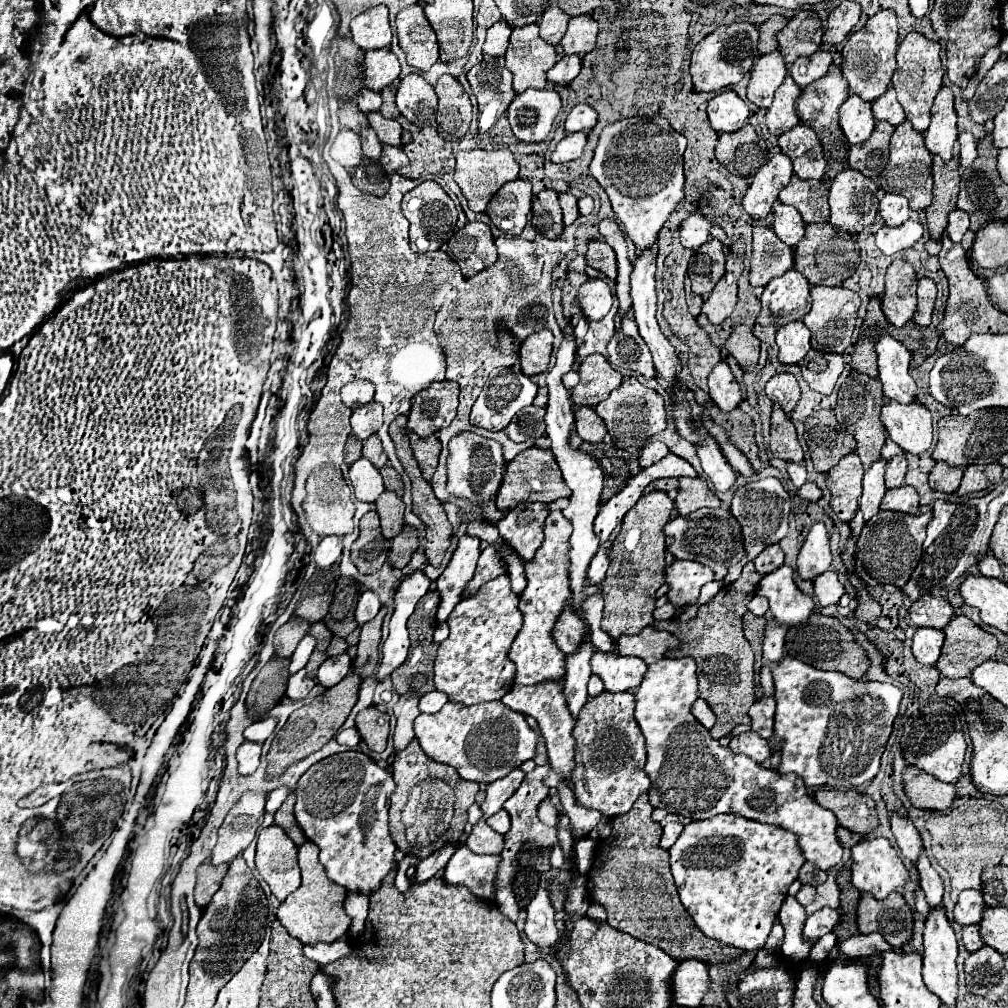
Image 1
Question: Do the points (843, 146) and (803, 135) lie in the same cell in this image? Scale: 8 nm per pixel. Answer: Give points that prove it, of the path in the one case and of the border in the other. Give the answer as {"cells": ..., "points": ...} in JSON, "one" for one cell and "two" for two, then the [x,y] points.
{"cells":"two","points":[[801,123],[805,123],[813,128],[823,145],[823,152],[827,159],[827,169],[822,179]]}

